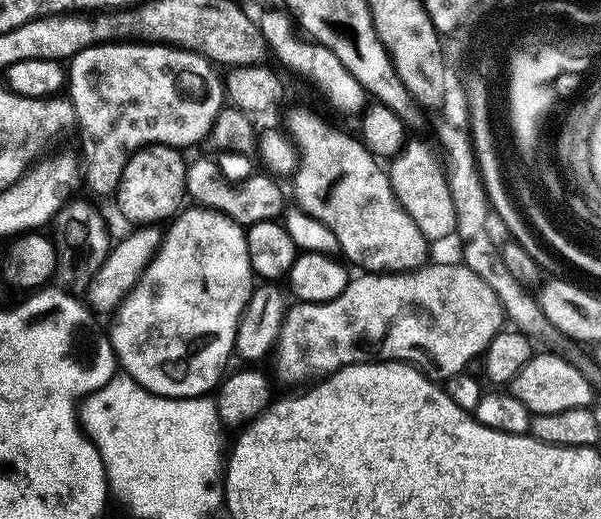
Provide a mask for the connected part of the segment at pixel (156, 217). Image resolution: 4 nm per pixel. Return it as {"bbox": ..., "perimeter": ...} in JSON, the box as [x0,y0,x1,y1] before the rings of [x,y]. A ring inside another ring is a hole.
{"bbox":[116,145,188,223],"perimeter":[[[147,145],[133,150],[127,156],[126,166],[120,175],[116,202],[119,211],[128,220],[134,221],[130,223],[162,223],[173,218],[183,208],[188,161],[178,153],[181,152],[173,145]]]}

